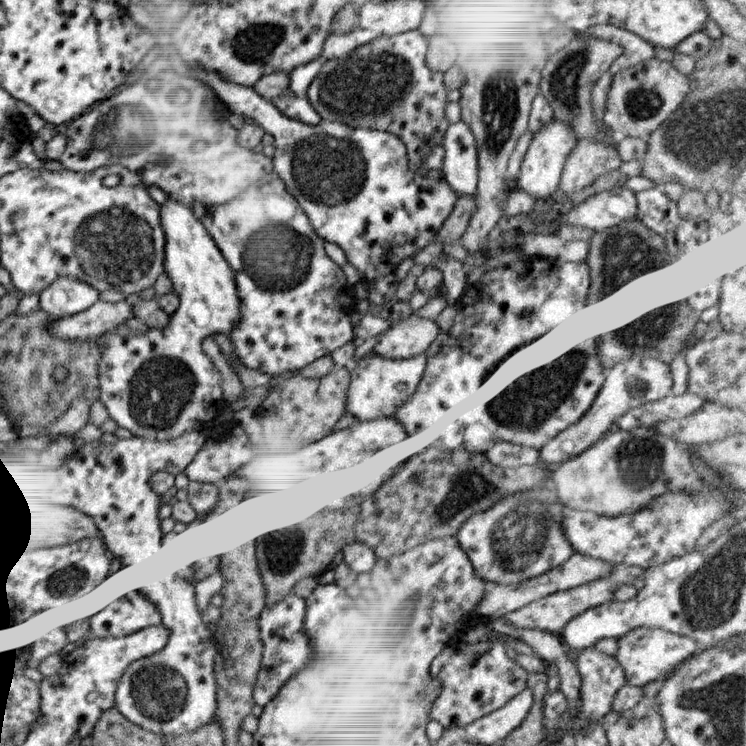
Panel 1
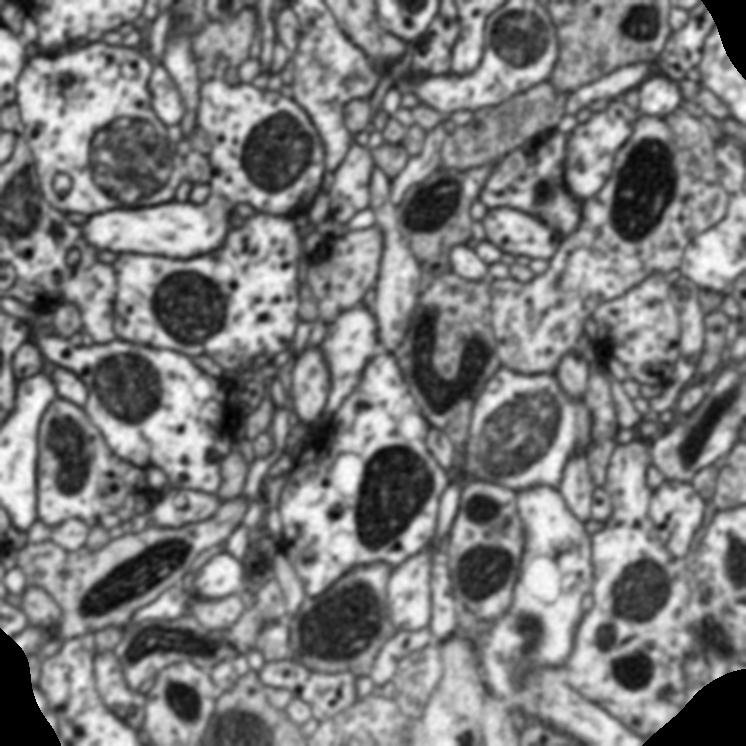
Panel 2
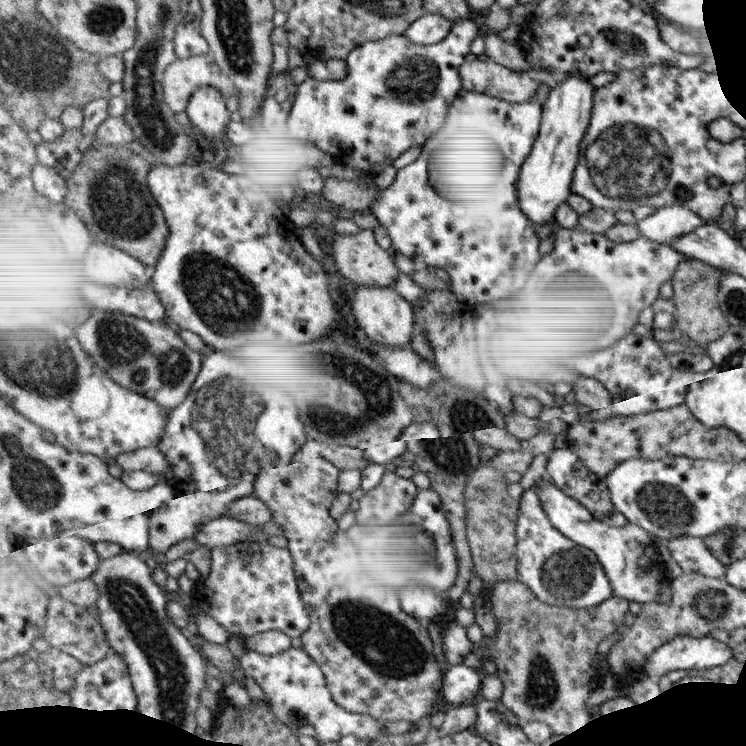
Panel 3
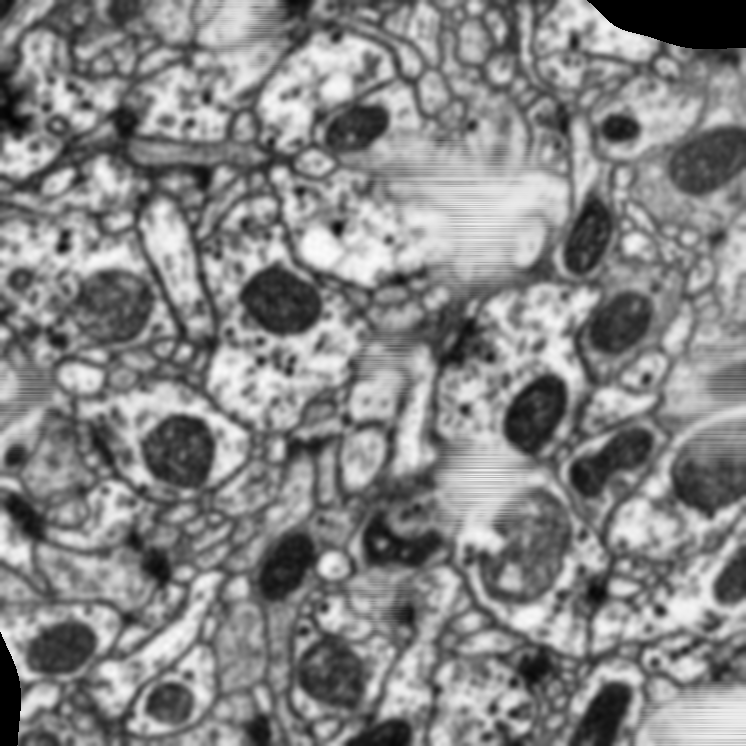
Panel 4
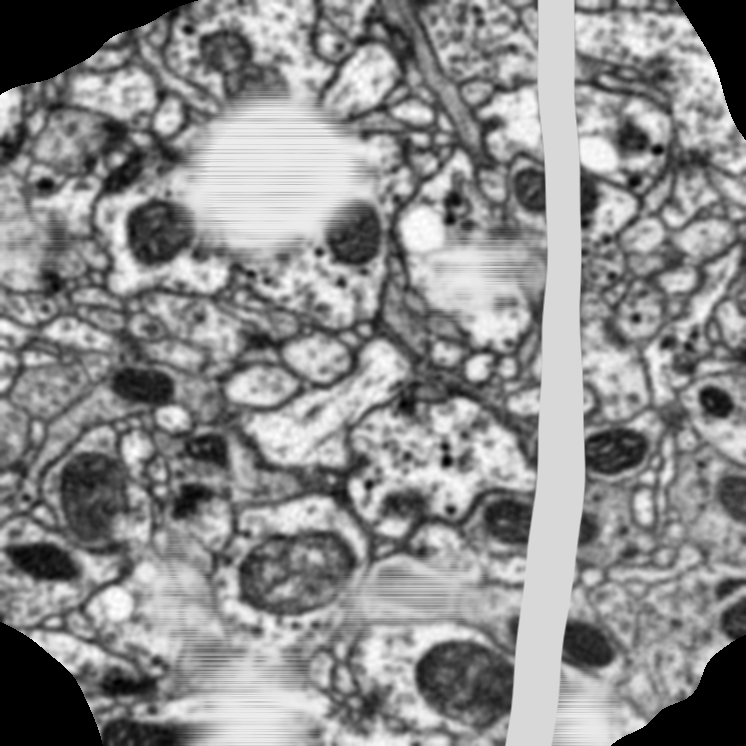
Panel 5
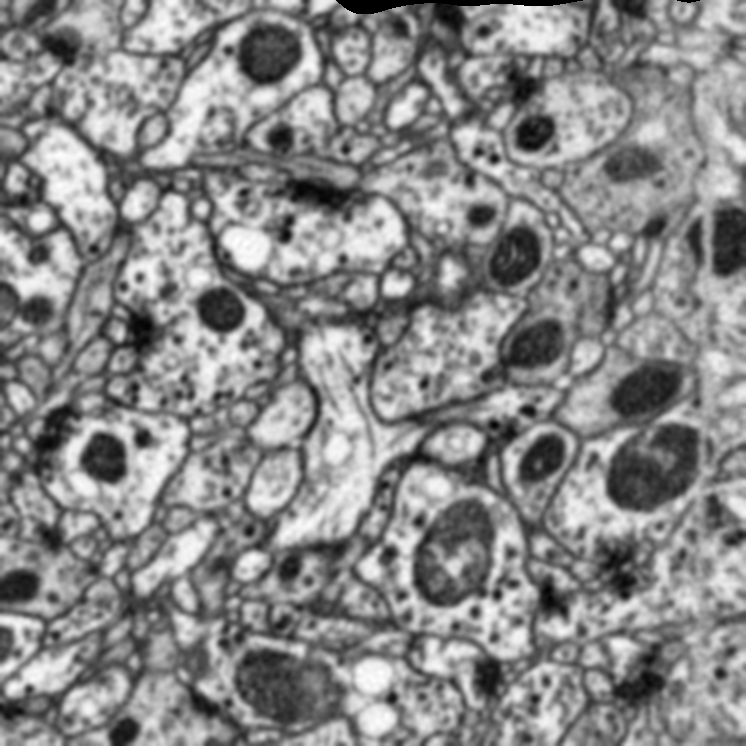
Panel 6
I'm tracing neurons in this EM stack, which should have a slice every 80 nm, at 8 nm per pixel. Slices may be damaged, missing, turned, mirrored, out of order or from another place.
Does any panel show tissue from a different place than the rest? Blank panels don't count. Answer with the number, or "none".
none

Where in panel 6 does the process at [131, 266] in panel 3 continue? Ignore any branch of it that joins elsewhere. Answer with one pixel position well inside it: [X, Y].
[588, 353]

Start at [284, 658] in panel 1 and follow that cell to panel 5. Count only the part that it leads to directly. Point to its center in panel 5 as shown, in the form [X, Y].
[97, 505]

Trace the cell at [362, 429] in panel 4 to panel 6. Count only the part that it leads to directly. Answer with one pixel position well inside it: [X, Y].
[276, 483]

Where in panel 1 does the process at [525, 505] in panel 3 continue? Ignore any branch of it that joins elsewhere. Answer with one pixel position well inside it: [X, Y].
[173, 694]

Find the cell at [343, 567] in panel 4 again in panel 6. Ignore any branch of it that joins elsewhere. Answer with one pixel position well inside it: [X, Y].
[250, 567]

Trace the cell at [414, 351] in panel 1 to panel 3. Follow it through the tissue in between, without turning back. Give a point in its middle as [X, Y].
[359, 261]

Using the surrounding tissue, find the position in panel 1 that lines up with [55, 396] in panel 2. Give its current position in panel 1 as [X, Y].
[309, 96]

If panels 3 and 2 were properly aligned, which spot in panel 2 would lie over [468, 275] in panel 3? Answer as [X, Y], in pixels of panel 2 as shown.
[291, 266]

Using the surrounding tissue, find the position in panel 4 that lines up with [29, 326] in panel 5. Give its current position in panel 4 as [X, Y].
[180, 616]

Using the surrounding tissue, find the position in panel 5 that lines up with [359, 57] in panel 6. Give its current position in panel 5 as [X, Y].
[675, 210]

